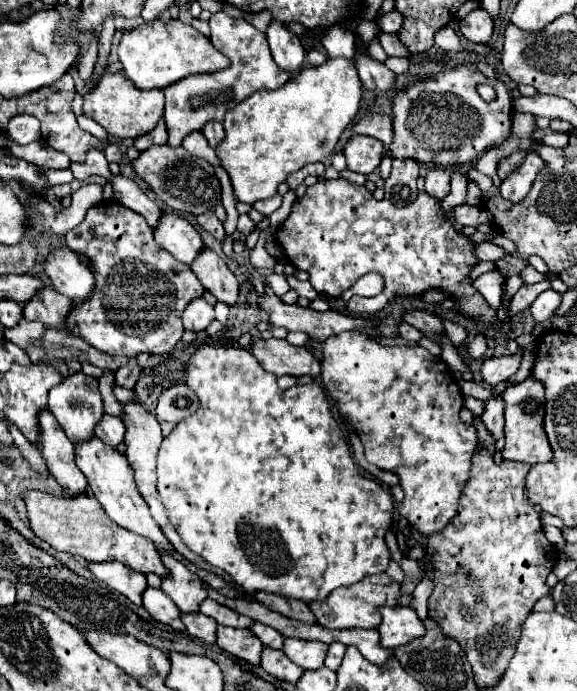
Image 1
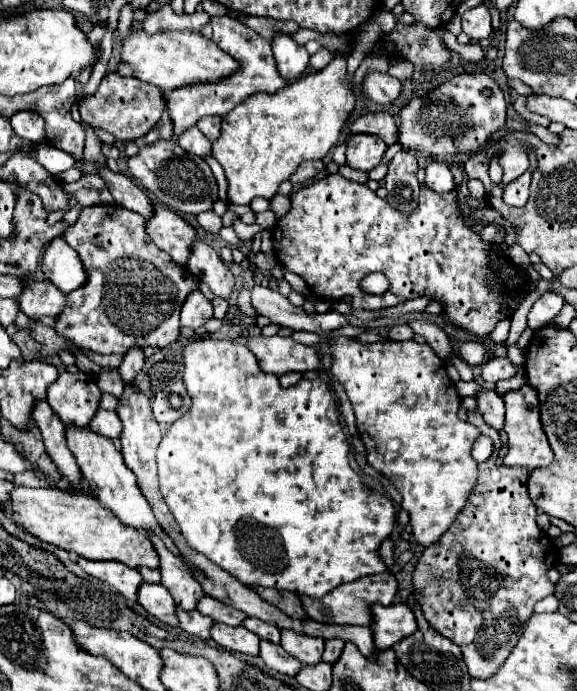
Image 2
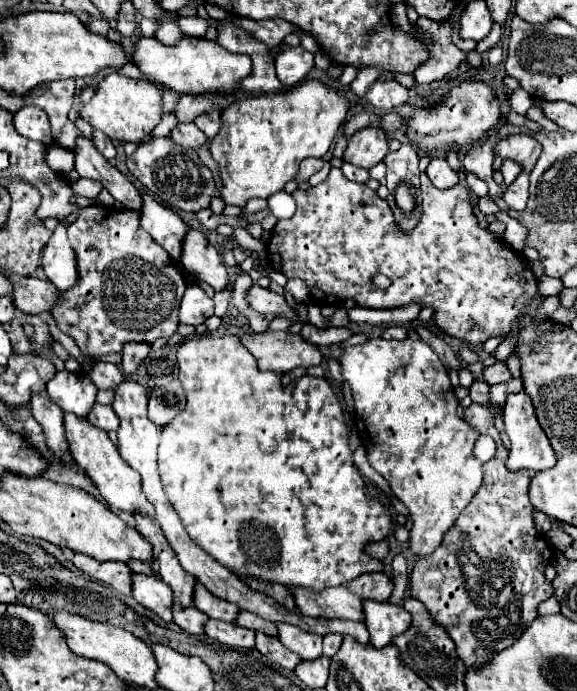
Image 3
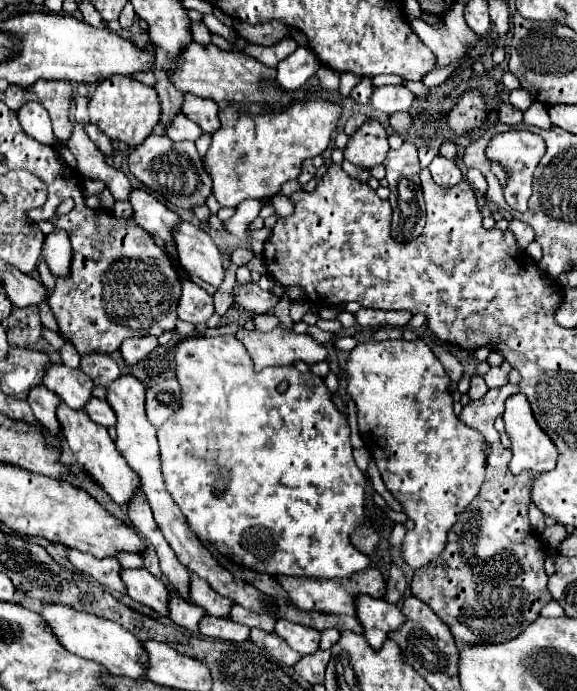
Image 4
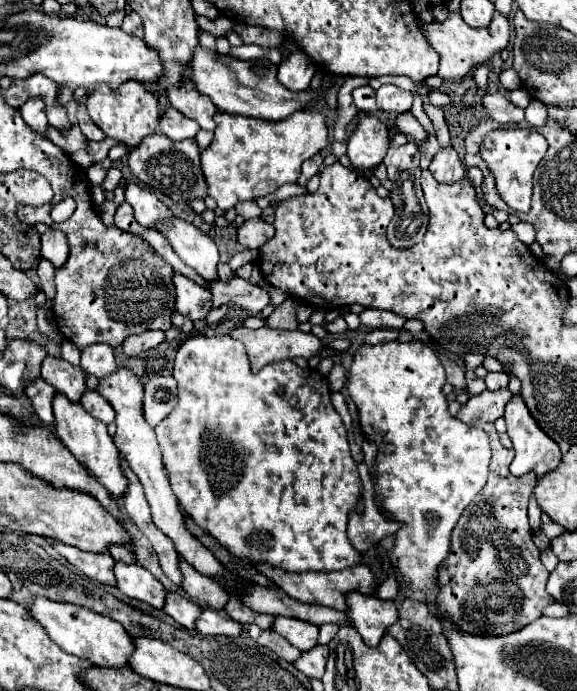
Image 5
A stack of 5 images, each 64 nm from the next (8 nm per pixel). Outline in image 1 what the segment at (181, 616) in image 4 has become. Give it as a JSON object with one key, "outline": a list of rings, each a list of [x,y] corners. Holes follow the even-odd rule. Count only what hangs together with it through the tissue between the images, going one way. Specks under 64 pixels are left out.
{"outline":[[[202,612],[196,614],[182,614],[182,622],[186,624],[186,630],[190,636],[206,642],[206,644],[216,644],[216,620],[210,616],[204,616]]]}

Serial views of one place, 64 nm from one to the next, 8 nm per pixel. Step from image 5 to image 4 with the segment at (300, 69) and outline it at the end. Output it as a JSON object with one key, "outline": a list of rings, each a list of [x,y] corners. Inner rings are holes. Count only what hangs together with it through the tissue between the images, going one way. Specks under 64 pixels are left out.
{"outline":[[[296,48],[290,56],[278,62],[276,80],[284,90],[298,90],[312,74],[316,74],[318,68],[320,62],[316,60],[316,54],[312,50]]]}

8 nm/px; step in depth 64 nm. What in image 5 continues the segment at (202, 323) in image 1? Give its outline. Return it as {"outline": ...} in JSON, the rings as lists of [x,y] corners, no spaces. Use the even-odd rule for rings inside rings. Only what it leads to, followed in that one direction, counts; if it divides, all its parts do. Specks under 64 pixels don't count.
{"outline":[[[174,272],[174,286],[176,286],[176,310],[182,316],[190,318],[192,322],[204,320],[206,314],[212,310],[212,294],[178,272]]]}

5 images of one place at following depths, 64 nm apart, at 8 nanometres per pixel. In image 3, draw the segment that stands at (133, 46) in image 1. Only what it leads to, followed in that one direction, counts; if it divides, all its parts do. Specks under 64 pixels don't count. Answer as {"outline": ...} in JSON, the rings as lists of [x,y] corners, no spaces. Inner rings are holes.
{"outline":[[[140,36],[134,42],[132,52],[128,54],[132,56],[132,62],[138,66],[138,70],[148,78],[158,82],[164,88],[176,90],[176,92],[186,92],[186,94],[202,94],[202,92],[234,92],[238,90],[238,82],[250,74],[250,58],[248,56],[240,56],[240,54],[232,54],[228,50],[224,50],[218,42],[208,42],[206,38],[192,38],[192,36],[184,36],[184,40],[180,40],[180,44],[172,44],[172,48],[168,48],[166,44],[160,44],[160,40],[152,38],[144,38]]]}

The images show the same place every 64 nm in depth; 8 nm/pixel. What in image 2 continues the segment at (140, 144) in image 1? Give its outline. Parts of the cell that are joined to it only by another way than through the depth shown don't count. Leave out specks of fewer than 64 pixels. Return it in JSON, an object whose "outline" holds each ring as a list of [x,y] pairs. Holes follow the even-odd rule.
{"outline":[[[164,112],[162,118],[160,118],[160,122],[156,124],[156,128],[152,132],[148,132],[140,140],[140,144],[154,144],[158,140],[170,140],[170,138],[172,138],[172,122],[170,122],[170,116]]]}

